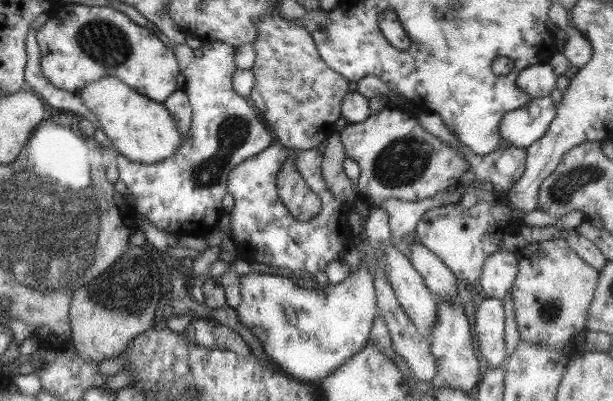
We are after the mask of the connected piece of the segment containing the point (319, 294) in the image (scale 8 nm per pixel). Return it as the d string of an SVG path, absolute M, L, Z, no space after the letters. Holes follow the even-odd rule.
M359 241L355 247L361 255L359 268L341 282L329 283L317 290L306 291L296 279L271 273L248 272L239 276L241 299L233 309L242 327L260 341L275 369L291 379L316 385L368 342L372 319L378 309L373 278L368 274ZM288 307L294 311L294 325L286 319Z

